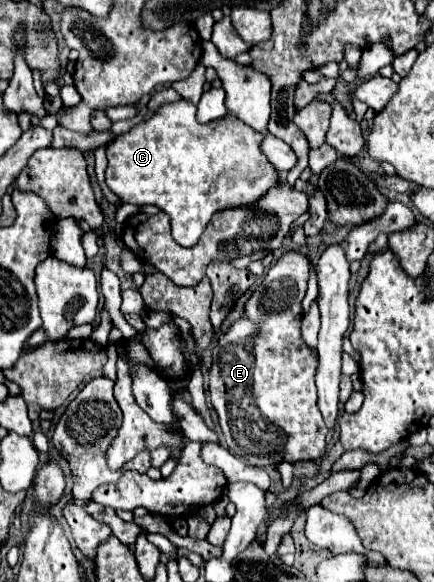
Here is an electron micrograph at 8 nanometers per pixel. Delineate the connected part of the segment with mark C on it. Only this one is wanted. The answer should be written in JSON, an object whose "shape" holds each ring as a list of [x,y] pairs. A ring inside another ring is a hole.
{"shape":[[[191,101],[163,105],[151,119],[107,145],[107,187],[121,203],[155,205],[171,217],[173,239],[191,247],[217,211],[251,207],[279,183],[279,173],[261,151],[263,133],[233,117],[199,123]]]}

